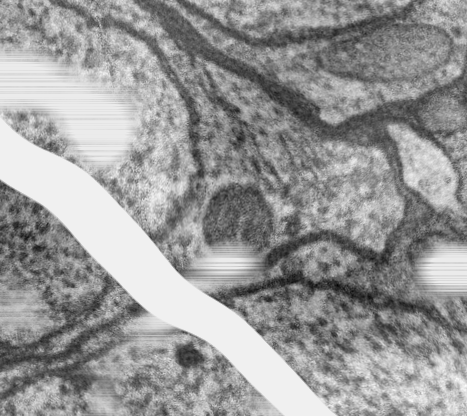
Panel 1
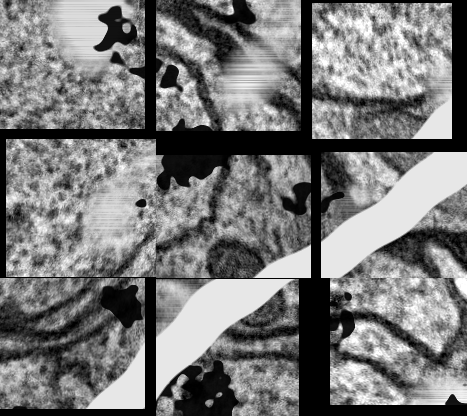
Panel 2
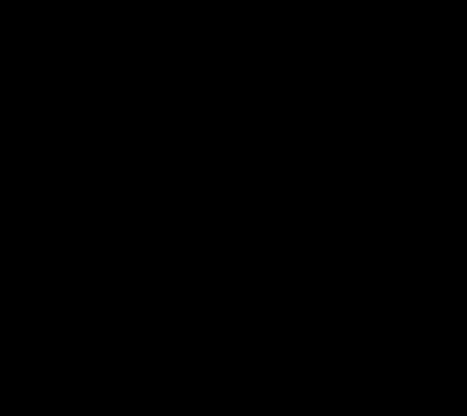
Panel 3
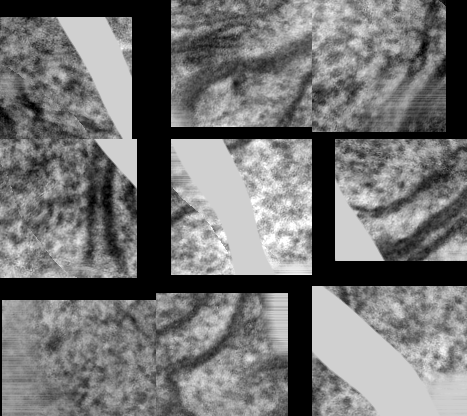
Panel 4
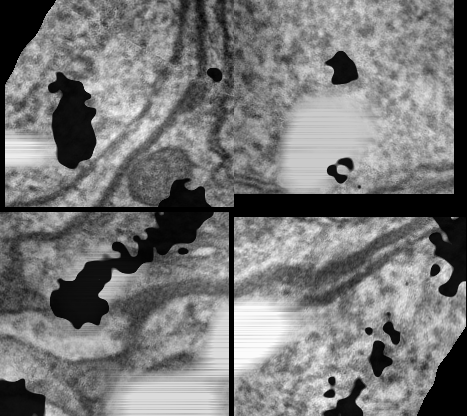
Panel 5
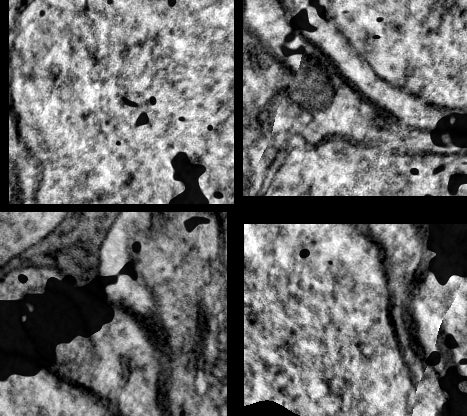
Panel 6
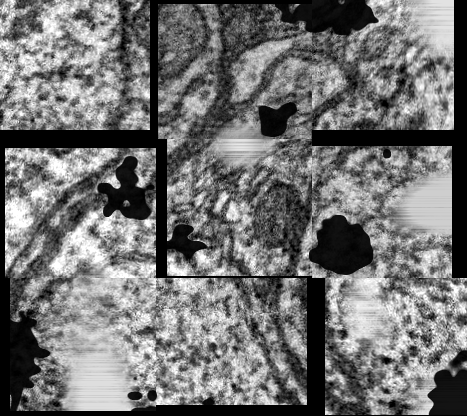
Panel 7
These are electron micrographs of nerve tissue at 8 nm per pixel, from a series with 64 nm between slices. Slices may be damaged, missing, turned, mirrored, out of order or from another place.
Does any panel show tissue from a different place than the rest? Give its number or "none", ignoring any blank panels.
none

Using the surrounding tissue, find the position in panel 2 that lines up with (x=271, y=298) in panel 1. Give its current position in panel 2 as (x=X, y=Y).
(x=260, y=369)

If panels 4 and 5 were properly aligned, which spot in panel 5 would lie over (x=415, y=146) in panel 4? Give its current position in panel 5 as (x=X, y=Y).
(x=379, y=155)

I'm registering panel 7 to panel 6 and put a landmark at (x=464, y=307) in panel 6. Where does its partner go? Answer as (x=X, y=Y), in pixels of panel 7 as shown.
(x=75, y=269)

